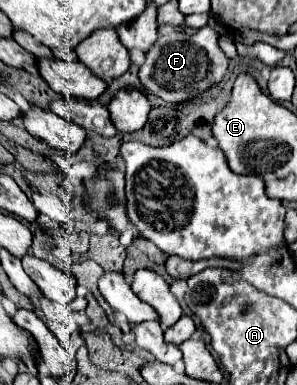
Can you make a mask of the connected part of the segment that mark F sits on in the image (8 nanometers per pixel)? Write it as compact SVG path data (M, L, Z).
M162 24L160 36L156 44L146 52L146 62L142 64L138 76L144 90L162 98L164 102L178 104L218 84L226 70L228 70L228 58L220 50L218 34L212 28L204 26L190 36L184 32L184 24L180 26Z

